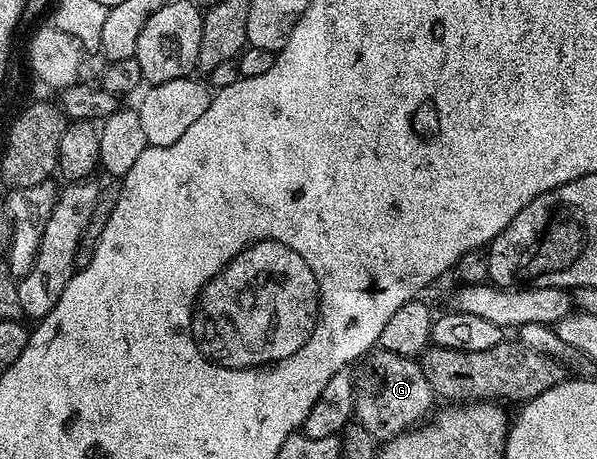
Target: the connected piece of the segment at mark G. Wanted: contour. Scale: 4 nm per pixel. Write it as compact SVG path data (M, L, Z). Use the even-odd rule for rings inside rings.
M383 349L369 351L355 368L354 388L355 422L364 426L376 441L390 440L417 426L433 410L434 396L430 381L426 381L419 362L406 355L390 353Z

